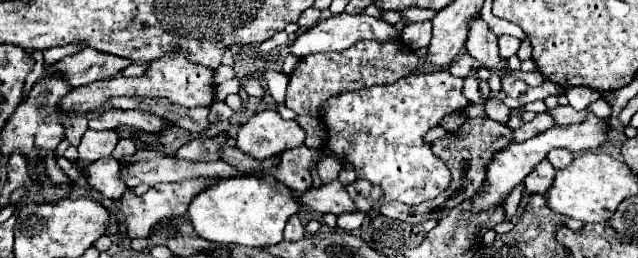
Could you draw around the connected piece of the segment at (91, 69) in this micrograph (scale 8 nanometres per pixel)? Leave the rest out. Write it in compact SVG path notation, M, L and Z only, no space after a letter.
M84 48L74 56L62 58L56 66L58 70L62 70L62 74L66 74L70 86L78 88L96 80L112 78L130 64L132 62L128 62L126 58L104 54L94 48Z

